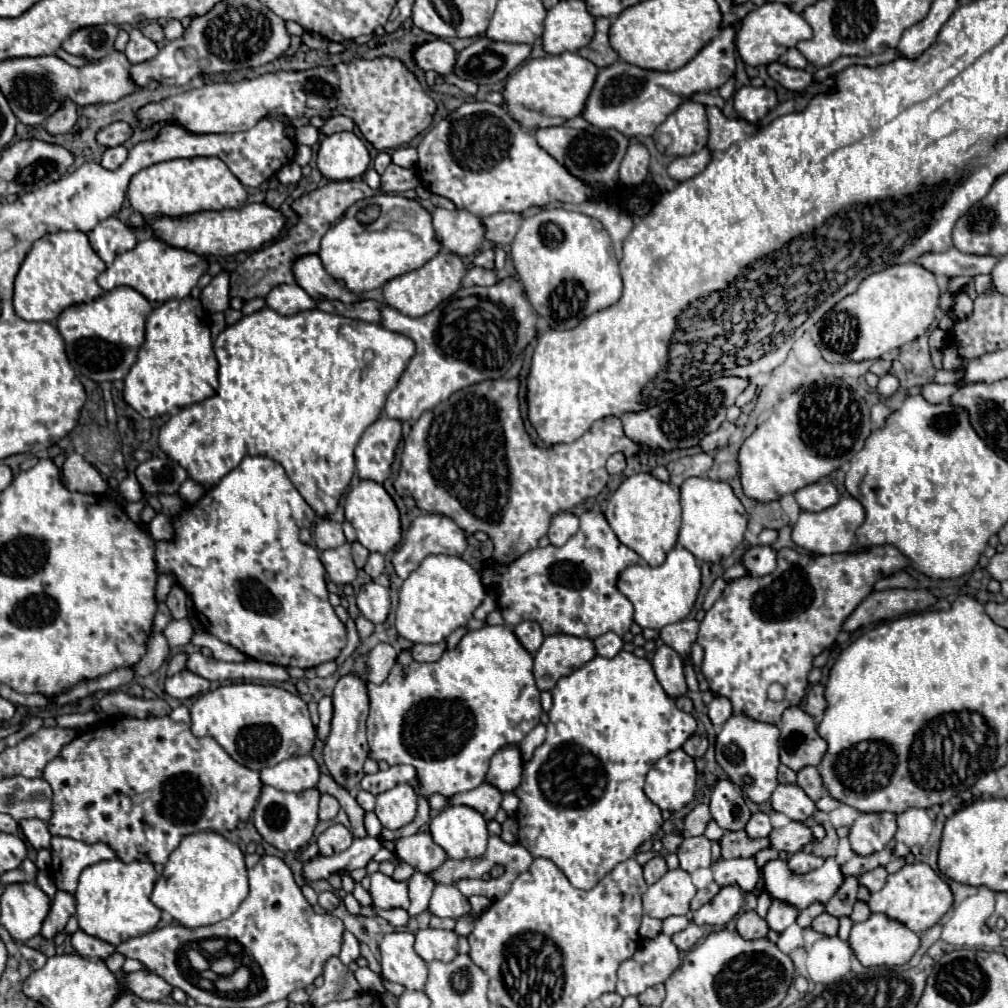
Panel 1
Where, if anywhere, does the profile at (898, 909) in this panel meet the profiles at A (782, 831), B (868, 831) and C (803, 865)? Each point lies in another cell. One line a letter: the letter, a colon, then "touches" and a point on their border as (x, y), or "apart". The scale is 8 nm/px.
A: apart
B: apart
C: apart

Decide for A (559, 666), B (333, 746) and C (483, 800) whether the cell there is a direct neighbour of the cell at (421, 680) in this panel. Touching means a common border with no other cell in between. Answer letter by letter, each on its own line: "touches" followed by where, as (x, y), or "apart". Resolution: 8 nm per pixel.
A: touches (533, 675)
B: touches (366, 719)
C: touches (467, 790)

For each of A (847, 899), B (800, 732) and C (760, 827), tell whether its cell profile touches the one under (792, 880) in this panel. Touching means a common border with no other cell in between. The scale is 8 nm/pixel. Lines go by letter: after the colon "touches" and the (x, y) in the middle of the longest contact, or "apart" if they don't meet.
A: touches (834, 892)
B: apart
C: apart

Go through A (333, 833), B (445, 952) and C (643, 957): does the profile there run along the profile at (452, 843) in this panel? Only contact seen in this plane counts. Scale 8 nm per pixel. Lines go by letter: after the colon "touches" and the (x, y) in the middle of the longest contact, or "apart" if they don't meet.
A: apart
B: apart
C: apart

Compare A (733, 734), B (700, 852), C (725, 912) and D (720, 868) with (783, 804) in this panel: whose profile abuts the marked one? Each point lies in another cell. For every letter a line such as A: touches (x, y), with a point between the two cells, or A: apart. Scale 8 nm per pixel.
A: touches (773, 791)
B: apart
C: apart
D: apart

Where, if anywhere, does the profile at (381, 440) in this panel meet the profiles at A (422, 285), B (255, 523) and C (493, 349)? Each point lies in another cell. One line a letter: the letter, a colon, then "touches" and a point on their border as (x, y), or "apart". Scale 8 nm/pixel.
A: apart
B: apart
C: touches (393, 418)

